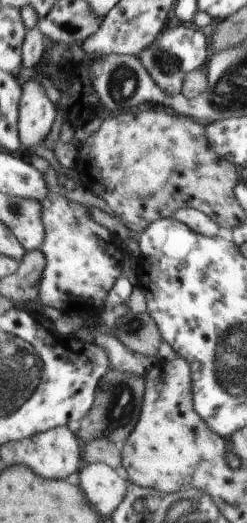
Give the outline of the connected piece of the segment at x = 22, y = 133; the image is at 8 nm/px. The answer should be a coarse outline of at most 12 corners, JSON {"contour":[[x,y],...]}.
{"contour":[[38,81],[22,87],[22,151],[42,143],[56,111]]}

